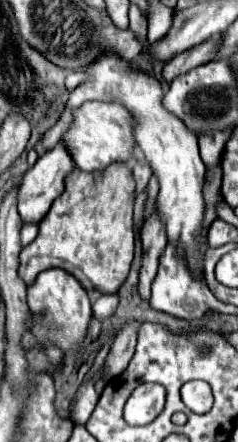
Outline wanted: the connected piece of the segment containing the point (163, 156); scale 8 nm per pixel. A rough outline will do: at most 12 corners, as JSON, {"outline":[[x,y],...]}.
{"outline":[[114,53],[70,93],[122,103],[158,175],[168,239],[202,267],[204,173],[198,141],[162,107],[162,85]]}

